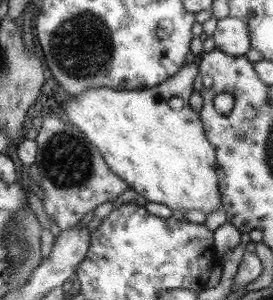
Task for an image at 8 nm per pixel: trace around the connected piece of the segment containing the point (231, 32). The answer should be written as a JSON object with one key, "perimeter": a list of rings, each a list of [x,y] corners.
{"perimeter":[[[221,17],[216,22],[213,37],[214,49],[231,56],[244,56],[250,49],[248,30],[244,19]]]}

